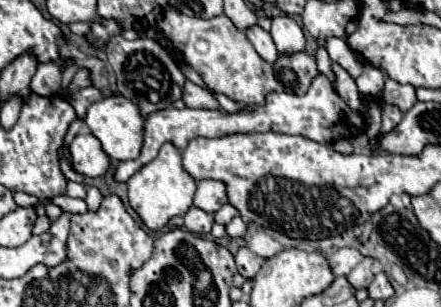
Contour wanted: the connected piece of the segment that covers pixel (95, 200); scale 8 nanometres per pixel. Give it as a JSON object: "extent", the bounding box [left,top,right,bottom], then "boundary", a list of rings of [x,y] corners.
{"extent":[85,187,103,211],"boundary":[[[87,187],[87,197],[85,197],[85,203],[87,203],[87,207],[89,209],[93,209],[93,211],[97,211],[99,209],[99,205],[101,205],[101,199],[103,199],[103,195],[99,193],[99,189],[97,187]]]}

